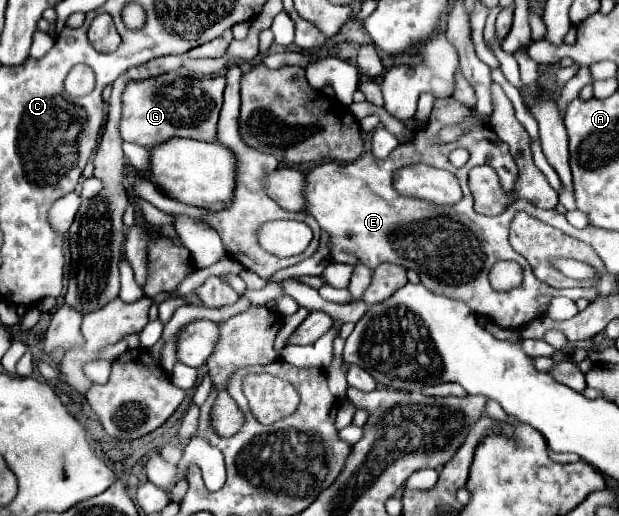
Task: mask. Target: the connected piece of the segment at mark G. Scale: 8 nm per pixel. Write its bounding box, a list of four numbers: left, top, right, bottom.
[120,73,226,149]

